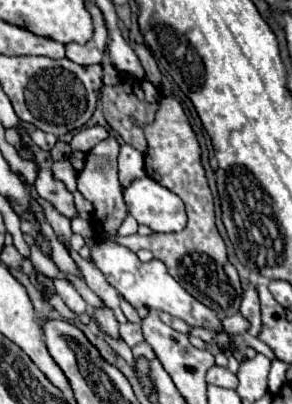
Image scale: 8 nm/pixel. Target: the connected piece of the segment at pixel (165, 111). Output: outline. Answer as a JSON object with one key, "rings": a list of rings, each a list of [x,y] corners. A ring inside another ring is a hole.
{"rings":[[[163,97],[159,101],[159,111],[155,121],[145,127],[145,137],[149,141],[149,149],[145,153],[145,171],[163,187],[177,193],[187,207],[187,227],[179,233],[153,233],[149,237],[129,235],[119,237],[119,245],[139,251],[149,249],[155,259],[163,261],[169,269],[169,275],[185,287],[195,299],[203,305],[211,307],[221,319],[239,313],[243,289],[239,281],[237,269],[227,259],[227,249],[221,233],[215,223],[215,203],[209,189],[209,181],[205,177],[205,169],[201,163],[201,147],[195,131],[189,125],[189,119],[175,97]]]}

